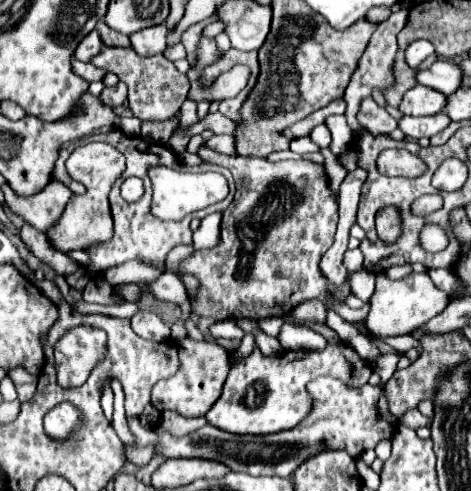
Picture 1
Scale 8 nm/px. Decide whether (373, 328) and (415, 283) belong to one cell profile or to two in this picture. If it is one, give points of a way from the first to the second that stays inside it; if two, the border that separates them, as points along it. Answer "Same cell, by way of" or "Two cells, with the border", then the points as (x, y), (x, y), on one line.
Same cell, by way of (419, 286)

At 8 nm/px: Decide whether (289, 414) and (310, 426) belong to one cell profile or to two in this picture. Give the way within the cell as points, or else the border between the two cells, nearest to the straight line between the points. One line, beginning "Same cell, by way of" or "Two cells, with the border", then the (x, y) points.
Two cells, with the border (239, 434), (272, 435), (295, 428), (311, 412), (312, 401), (307, 391), (307, 383), (311, 383), (313, 379), (324, 376), (336, 378)

